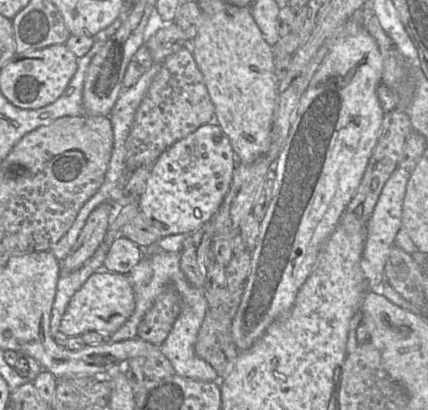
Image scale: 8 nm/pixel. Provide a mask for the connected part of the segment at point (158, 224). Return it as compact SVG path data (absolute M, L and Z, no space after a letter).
M204 124L175 142L152 164L145 189L138 199L139 210L161 237L189 235L218 212L230 190L237 165L230 140L220 126Z

